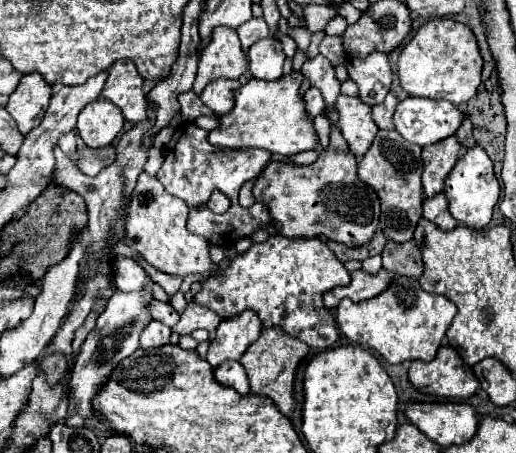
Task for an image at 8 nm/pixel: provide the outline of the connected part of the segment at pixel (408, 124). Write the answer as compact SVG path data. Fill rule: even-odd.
M408 96L406 100L402 100L398 104L398 108L394 112L396 130L402 134L402 138L406 138L408 142L418 144L418 146L430 146L430 144L436 144L436 142L456 134L462 120L464 120L464 114L454 104L450 104L448 100L436 102L436 100L430 100L430 98Z

